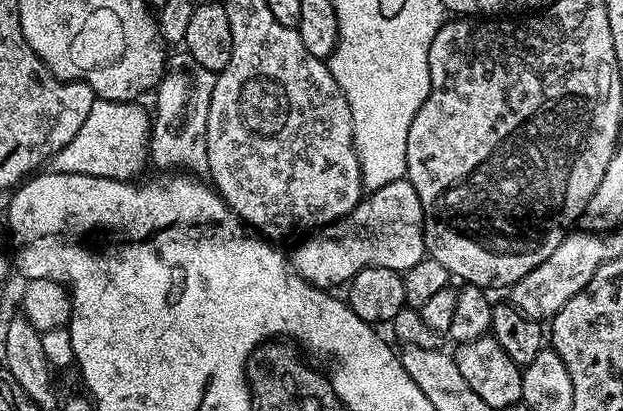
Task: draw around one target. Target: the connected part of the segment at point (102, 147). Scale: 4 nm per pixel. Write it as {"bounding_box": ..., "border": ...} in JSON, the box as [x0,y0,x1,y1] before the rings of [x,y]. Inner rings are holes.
{"bounding_box":[48,99,152,181],"border":[[[95,99],[92,111],[88,111],[88,119],[84,119],[80,131],[56,155],[52,155],[48,162],[49,172],[75,173],[76,175],[92,175],[104,179],[117,181],[134,181],[145,165],[148,165],[148,142],[151,138],[152,117],[149,112],[141,109],[141,104],[133,101],[104,101]]]}

